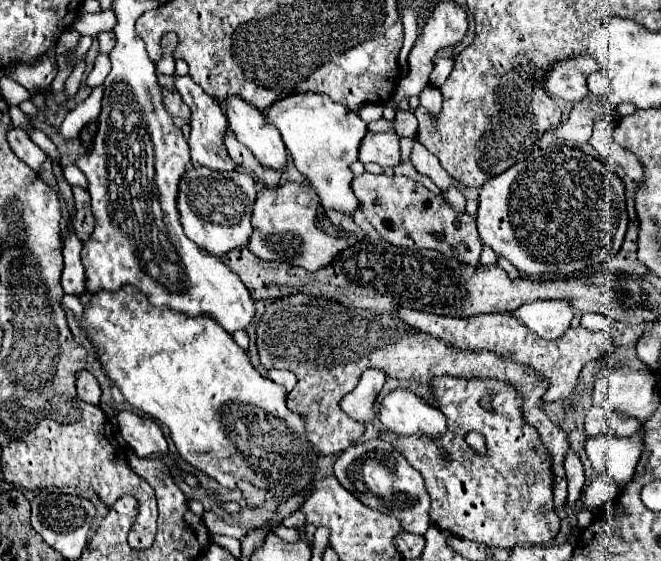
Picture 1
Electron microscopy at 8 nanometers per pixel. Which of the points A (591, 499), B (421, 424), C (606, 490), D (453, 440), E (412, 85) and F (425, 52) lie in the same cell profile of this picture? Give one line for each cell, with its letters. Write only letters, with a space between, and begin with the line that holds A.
A C
B
D
E F

